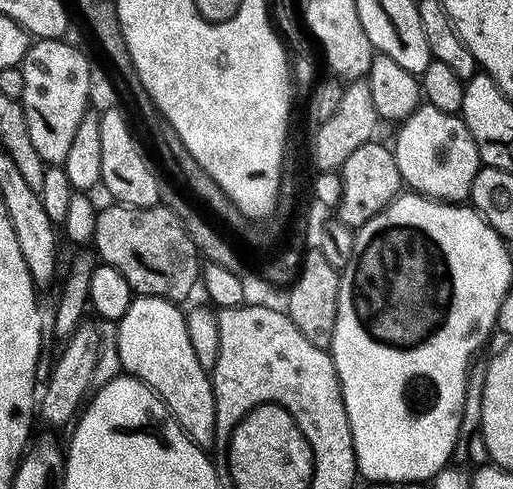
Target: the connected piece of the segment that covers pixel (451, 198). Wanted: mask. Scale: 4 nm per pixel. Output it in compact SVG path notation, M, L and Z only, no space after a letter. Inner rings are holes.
M422 104L396 128L397 143L392 143L391 149L397 158L402 183L412 193L436 198L438 202L464 203L471 192L475 172L483 165L465 121L457 114Z

